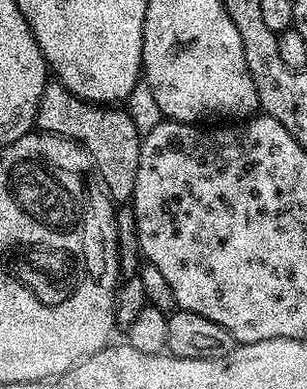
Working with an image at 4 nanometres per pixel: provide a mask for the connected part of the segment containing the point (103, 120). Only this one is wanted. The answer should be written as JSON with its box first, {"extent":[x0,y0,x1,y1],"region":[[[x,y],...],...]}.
{"extent":[34,82,141,205],"region":[[[48,82],[39,103],[34,127],[52,136],[66,136],[69,140],[77,141],[91,155],[107,195],[116,205],[126,204],[134,197],[141,135],[128,111],[119,106],[90,104],[88,100],[74,96],[64,84]]]}

